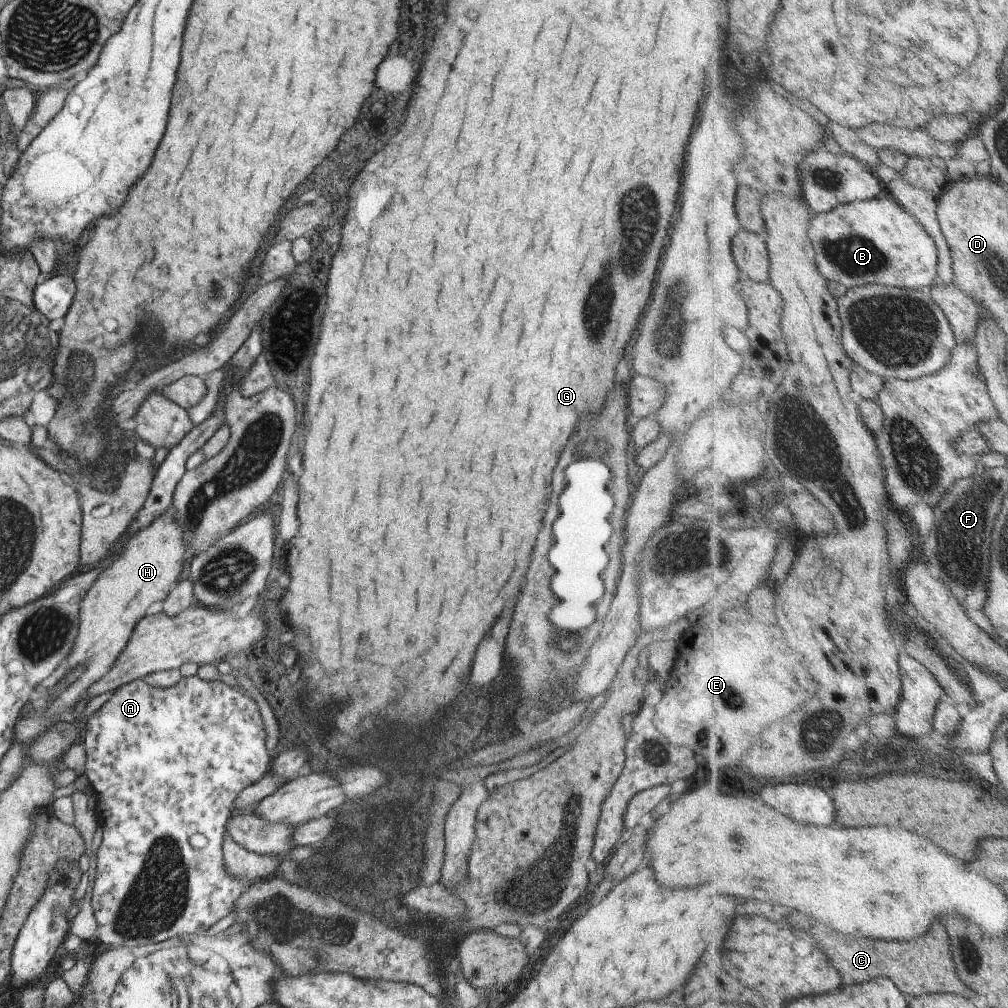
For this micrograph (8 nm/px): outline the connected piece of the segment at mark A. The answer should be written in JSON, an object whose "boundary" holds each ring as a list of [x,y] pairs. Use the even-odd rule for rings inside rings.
{"boundary":[[[196,675],[181,678],[171,688],[151,688],[143,680],[136,679],[117,688],[99,710],[89,716],[84,723],[82,746],[85,750],[85,762],[82,774],[87,776],[92,793],[97,798],[95,815],[103,832],[95,856],[95,875],[90,898],[91,910],[97,924],[95,937],[105,946],[134,948],[163,942],[171,936],[205,933],[217,920],[232,910],[235,900],[247,887],[243,880],[233,878],[225,872],[222,842],[226,824],[233,814],[233,800],[241,790],[245,790],[268,772],[272,759],[265,750],[265,732],[257,704],[249,696],[241,694],[239,690],[223,682],[205,682],[199,680]]]}

